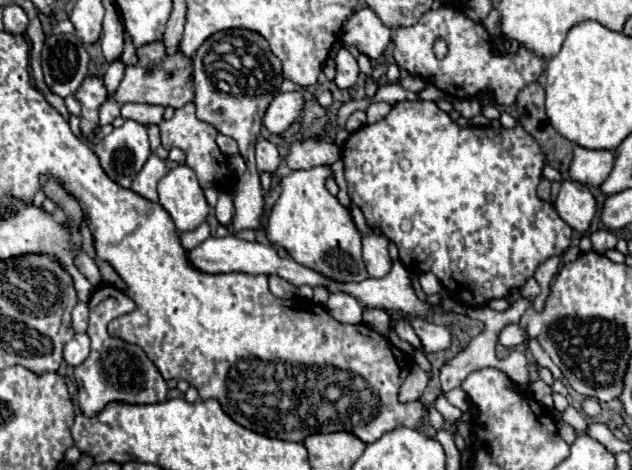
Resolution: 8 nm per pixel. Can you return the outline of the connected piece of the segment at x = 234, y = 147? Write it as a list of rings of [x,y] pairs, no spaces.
[[[218,134],[216,144],[218,144],[218,148],[220,148],[228,158],[234,156],[234,154],[238,154],[238,144],[236,144],[234,138],[228,138],[228,136],[224,136],[224,134]]]

